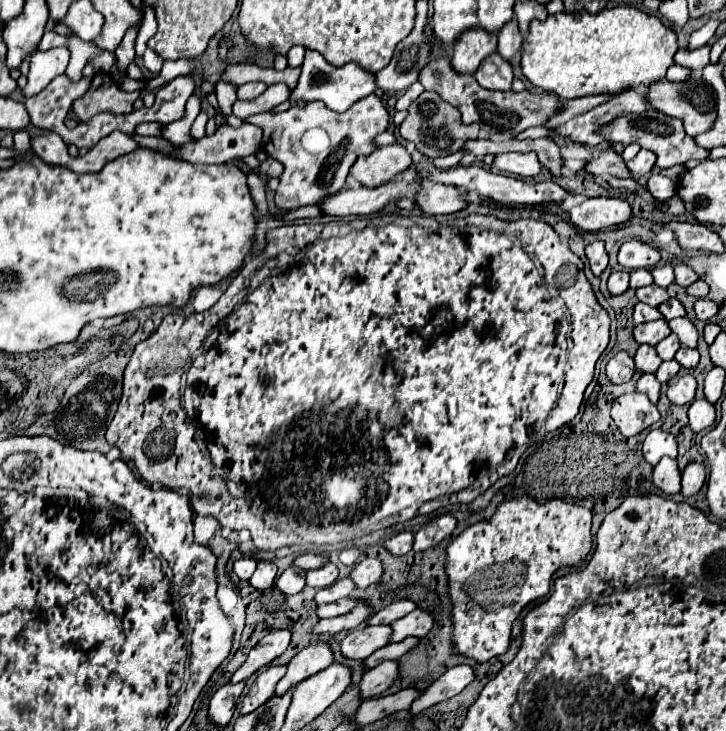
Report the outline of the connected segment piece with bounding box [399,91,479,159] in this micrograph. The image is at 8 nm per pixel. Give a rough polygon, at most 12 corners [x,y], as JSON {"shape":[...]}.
{"shape":[[423,91],[399,133],[425,157],[457,153],[479,125]]}

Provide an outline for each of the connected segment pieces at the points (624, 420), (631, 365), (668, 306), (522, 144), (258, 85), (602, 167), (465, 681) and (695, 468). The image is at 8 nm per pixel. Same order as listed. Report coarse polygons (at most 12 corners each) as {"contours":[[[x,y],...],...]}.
{"contours":[[[643,393],[613,401],[611,417],[625,437],[659,421]],[[619,351],[607,363],[607,377],[625,383],[635,373],[635,361]],[[667,299],[659,305],[667,321],[685,315],[679,299]],[[525,139],[521,153],[535,151],[555,177],[565,171],[561,147],[551,139]],[[263,82],[245,83],[239,87],[239,99],[259,97],[267,85]],[[613,151],[591,159],[585,171],[629,177],[625,161]],[[473,665],[447,669],[411,705],[421,713],[461,693],[475,679]],[[689,463],[683,471],[681,493],[695,495],[705,483],[703,463]]]}

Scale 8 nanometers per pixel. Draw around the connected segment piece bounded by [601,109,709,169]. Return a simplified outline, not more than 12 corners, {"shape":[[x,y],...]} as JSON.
{"shape":[[655,109],[625,113],[601,133],[609,143],[639,143],[657,167],[707,159],[675,117]]}

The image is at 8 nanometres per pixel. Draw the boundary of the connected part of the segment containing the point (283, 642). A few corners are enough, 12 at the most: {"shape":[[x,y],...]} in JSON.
{"shape":[[289,629],[269,631],[233,673],[231,683],[249,679],[279,657],[291,641]]}

